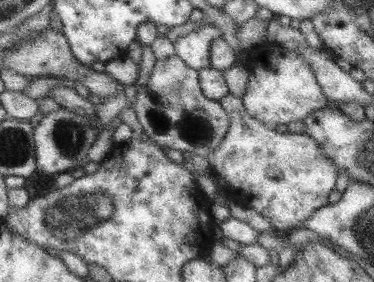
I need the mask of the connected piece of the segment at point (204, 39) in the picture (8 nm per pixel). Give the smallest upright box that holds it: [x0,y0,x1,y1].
[175,24,221,70]

